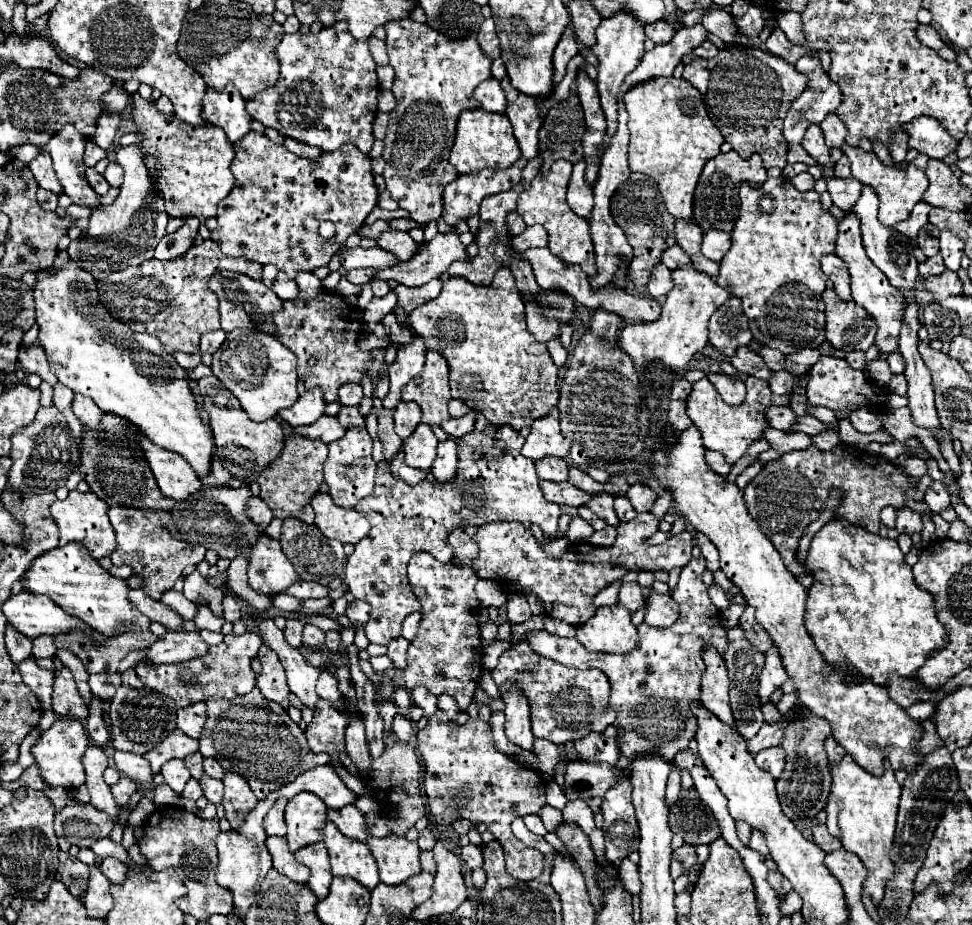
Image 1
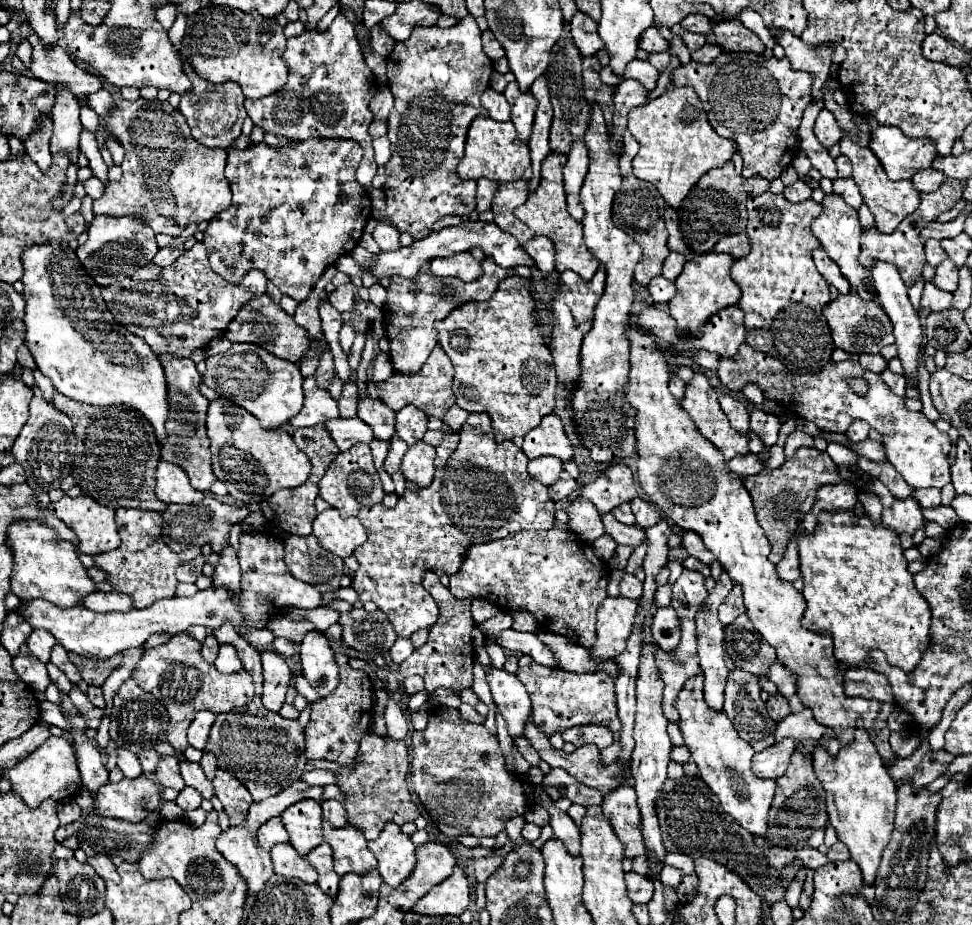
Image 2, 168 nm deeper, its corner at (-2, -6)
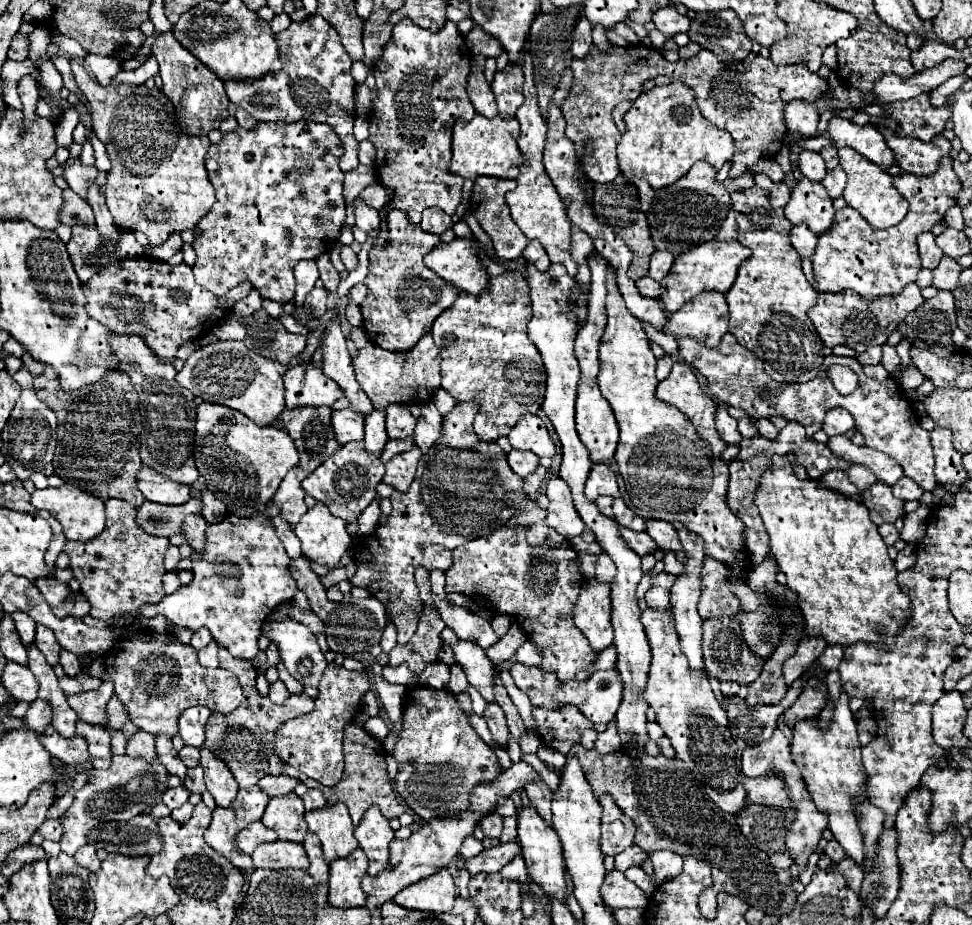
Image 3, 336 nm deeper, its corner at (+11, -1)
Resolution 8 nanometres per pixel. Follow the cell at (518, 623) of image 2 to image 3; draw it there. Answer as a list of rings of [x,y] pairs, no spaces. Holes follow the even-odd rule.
[[[500,615],[500,617],[496,617],[496,619],[492,621],[492,629],[496,631],[496,635],[498,635],[498,637],[504,637],[504,635],[508,633],[510,625],[512,625],[512,619],[510,619],[510,617],[506,617],[506,615]]]

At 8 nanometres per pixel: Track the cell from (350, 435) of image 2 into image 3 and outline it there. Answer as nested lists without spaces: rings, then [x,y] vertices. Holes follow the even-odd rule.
[[[342,409],[332,413],[332,425],[336,439],[344,445],[350,441],[364,439],[364,415],[356,413],[354,409]]]

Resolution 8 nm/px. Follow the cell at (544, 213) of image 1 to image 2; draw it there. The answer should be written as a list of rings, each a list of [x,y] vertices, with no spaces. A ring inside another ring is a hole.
[[[551,152],[543,160],[541,184],[539,184],[539,188],[535,192],[529,194],[527,202],[515,210],[515,216],[523,224],[527,224],[535,234],[545,234],[545,236],[549,236],[553,240],[555,250],[557,250],[557,254],[555,254],[555,268],[559,272],[573,270],[581,278],[589,280],[597,272],[599,260],[589,252],[589,248],[583,242],[583,226],[567,212],[565,192],[563,192],[563,166],[565,166],[565,162],[567,162],[567,156],[557,154],[557,152]]]

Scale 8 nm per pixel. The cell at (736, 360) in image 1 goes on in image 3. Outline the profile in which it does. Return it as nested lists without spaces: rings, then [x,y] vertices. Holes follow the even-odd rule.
[[[642,323],[642,329],[644,329],[644,333],[648,335],[648,339],[650,339],[650,341],[654,341],[654,343],[658,343],[666,353],[678,355],[678,343],[676,343],[676,339],[674,339],[672,335],[656,331],[650,323]]]

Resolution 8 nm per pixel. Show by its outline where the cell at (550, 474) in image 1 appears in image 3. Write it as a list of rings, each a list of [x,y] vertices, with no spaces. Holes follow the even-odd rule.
[[[512,449],[508,453],[508,463],[510,463],[510,467],[514,469],[516,475],[528,477],[538,467],[538,457],[534,453],[530,453],[530,451],[516,451],[516,449]]]

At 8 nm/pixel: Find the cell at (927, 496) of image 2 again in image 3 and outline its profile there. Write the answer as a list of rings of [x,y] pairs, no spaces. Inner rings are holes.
[[[902,477],[892,485],[892,493],[894,493],[894,497],[908,501],[908,499],[920,499],[922,489],[914,481],[908,481],[908,477]]]

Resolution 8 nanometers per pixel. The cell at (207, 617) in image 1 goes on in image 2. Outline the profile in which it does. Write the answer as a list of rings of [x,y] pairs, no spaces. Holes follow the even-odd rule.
[[[187,632],[173,634],[169,642],[145,650],[141,660],[133,670],[133,680],[145,690],[161,700],[161,704],[169,712],[169,744],[183,752],[187,748],[187,728],[199,710],[211,710],[215,714],[229,712],[237,706],[247,706],[253,698],[253,678],[247,670],[239,670],[233,674],[221,674],[213,664],[205,664],[201,656],[197,656],[197,640]]]

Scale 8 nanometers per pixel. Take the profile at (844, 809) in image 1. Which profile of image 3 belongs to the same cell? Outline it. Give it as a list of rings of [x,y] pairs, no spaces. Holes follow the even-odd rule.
[[[838,699],[834,703],[834,715],[826,729],[818,725],[818,719],[796,721],[796,725],[792,727],[794,739],[790,745],[790,755],[792,761],[798,765],[802,781],[810,791],[814,803],[820,811],[828,815],[834,839],[844,847],[846,855],[860,865],[864,861],[864,841],[858,829],[856,815],[852,811],[852,803],[866,801],[866,773],[860,759],[856,719],[848,707],[848,701],[850,699]]]

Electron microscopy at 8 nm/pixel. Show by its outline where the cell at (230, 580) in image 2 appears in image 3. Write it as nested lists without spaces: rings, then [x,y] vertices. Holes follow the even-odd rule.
[[[194,513],[192,517],[186,517],[184,519],[184,529],[182,529],[182,535],[186,539],[186,543],[196,549],[196,553],[202,553],[204,545],[206,545],[206,537],[204,537],[204,531],[206,531],[208,523],[206,519],[200,515],[200,513]]]

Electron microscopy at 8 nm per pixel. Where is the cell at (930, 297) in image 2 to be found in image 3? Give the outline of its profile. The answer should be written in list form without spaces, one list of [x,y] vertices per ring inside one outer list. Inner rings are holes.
[[[916,283],[906,285],[898,295],[878,297],[874,301],[864,301],[858,293],[852,291],[840,291],[840,293],[818,293],[818,303],[808,311],[808,317],[812,319],[820,339],[826,347],[846,345],[884,345],[888,341],[888,333],[892,333],[910,311],[920,307],[924,303],[920,295],[920,287]]]

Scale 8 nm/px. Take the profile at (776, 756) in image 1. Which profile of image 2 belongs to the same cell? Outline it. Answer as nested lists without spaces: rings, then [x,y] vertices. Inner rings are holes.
[[[787,738],[787,740],[781,740],[781,742],[769,746],[763,752],[757,752],[753,756],[753,772],[761,778],[779,778],[781,774],[785,774],[795,746],[797,746],[797,742]]]

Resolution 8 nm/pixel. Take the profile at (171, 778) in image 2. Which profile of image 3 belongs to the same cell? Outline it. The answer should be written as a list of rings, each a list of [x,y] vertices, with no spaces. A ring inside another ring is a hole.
[[[138,729],[126,745],[126,755],[130,757],[142,757],[146,761],[154,761],[156,759],[156,751],[154,751],[154,737],[142,729]]]

